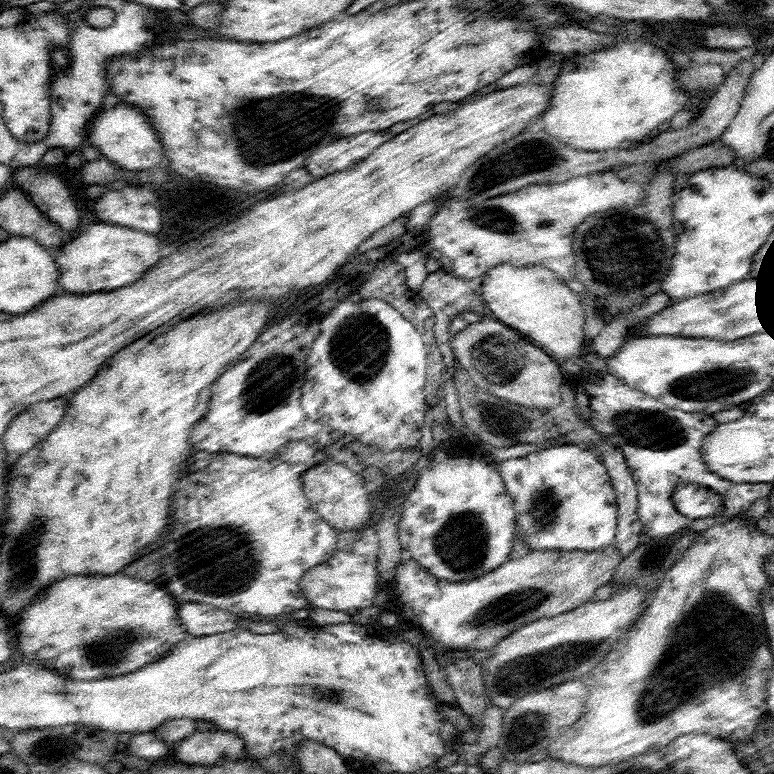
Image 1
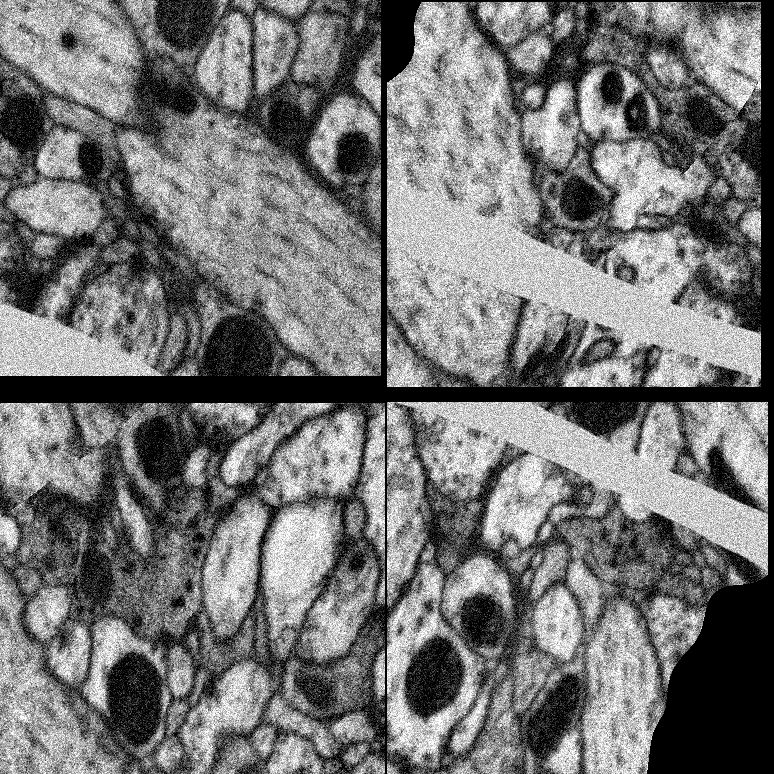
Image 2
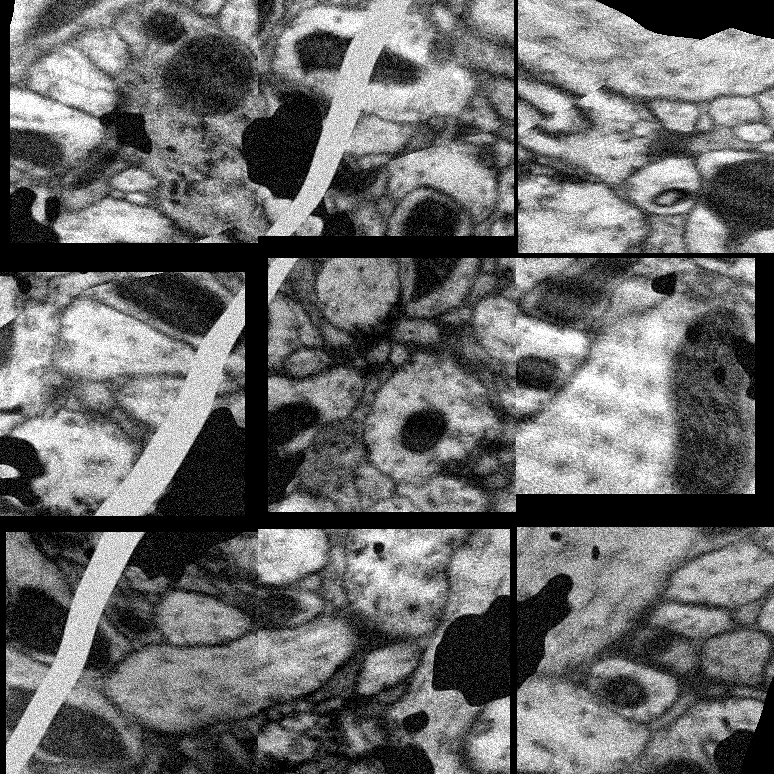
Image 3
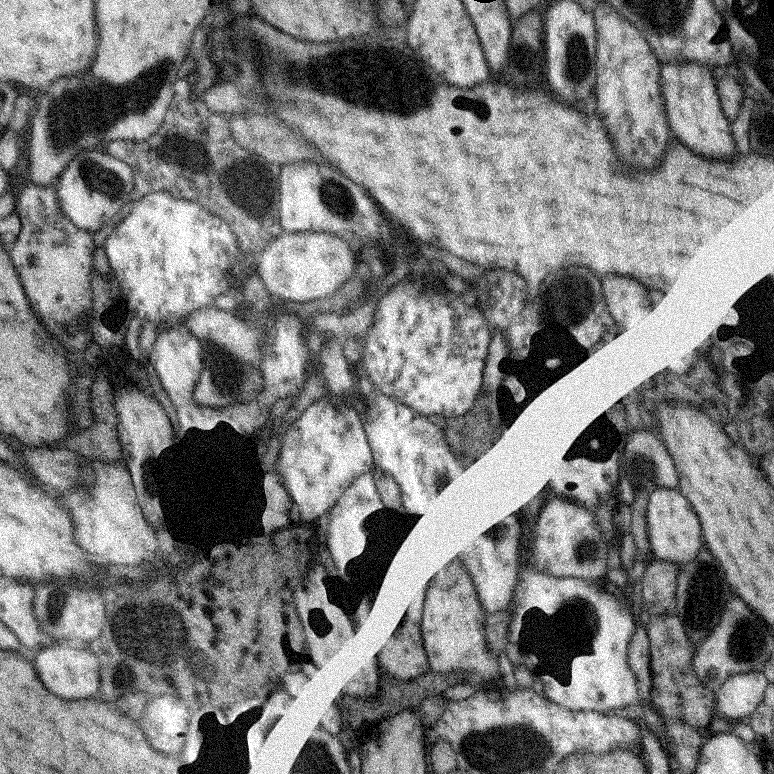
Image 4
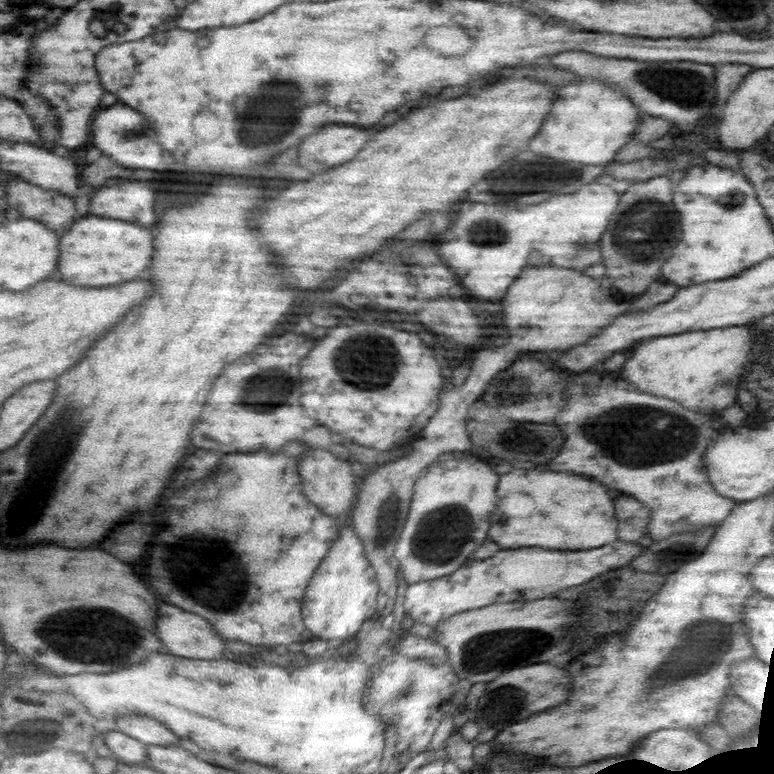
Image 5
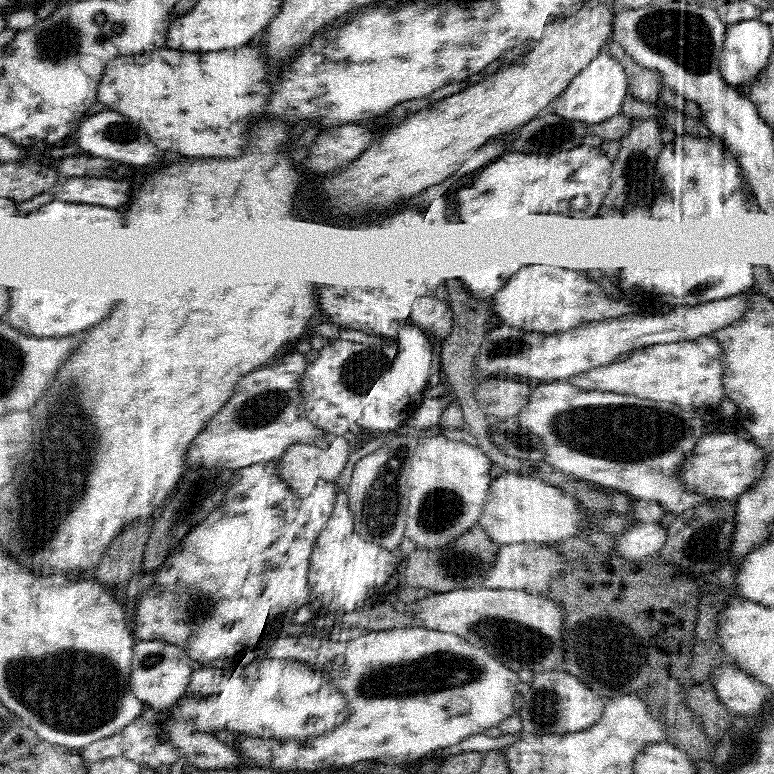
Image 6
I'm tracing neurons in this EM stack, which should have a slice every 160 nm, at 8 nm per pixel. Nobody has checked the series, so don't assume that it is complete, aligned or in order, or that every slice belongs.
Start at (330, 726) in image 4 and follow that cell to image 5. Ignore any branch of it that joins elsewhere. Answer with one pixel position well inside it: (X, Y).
(509, 576)

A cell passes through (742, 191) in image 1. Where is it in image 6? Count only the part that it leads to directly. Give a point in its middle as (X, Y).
(703, 210)

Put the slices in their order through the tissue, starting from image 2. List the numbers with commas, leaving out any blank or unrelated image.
2, 4, 3, 6, 5, 1

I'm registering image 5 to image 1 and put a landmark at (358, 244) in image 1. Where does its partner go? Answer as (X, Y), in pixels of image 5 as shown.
(360, 267)

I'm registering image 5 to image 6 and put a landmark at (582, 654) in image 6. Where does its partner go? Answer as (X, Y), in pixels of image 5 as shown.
(557, 646)

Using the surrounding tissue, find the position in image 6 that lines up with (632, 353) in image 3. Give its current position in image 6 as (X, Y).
(138, 456)

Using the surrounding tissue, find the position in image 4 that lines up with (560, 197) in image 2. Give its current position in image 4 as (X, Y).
(88, 302)

